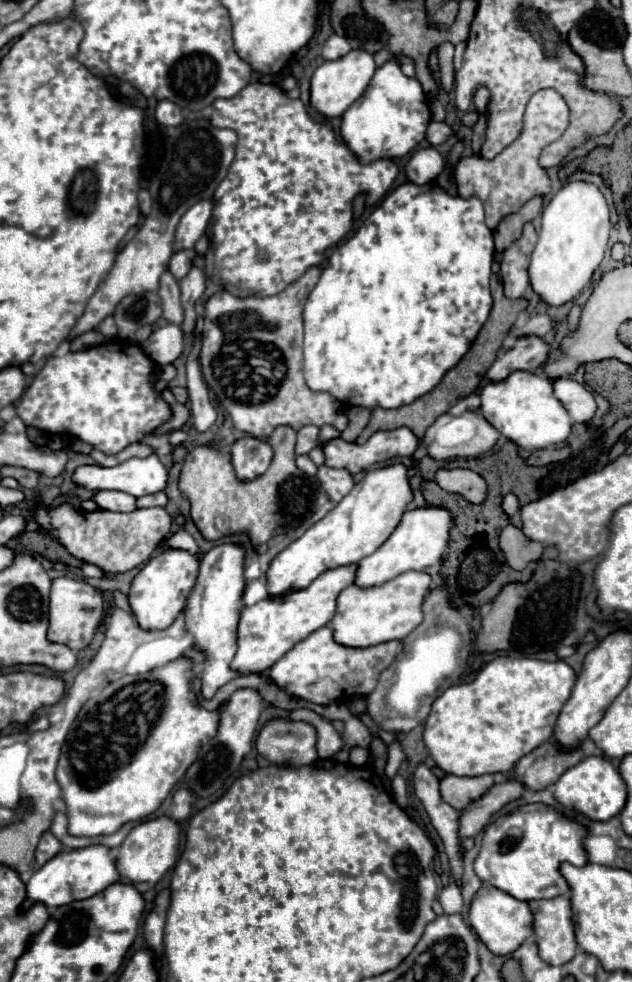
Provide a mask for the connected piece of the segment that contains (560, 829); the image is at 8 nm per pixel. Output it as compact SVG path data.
M525 804L507 816L499 816L485 828L481 850L473 860L475 874L509 896L529 902L567 894L567 882L559 876L559 864L587 864L583 848L585 828L561 816L545 804Z

